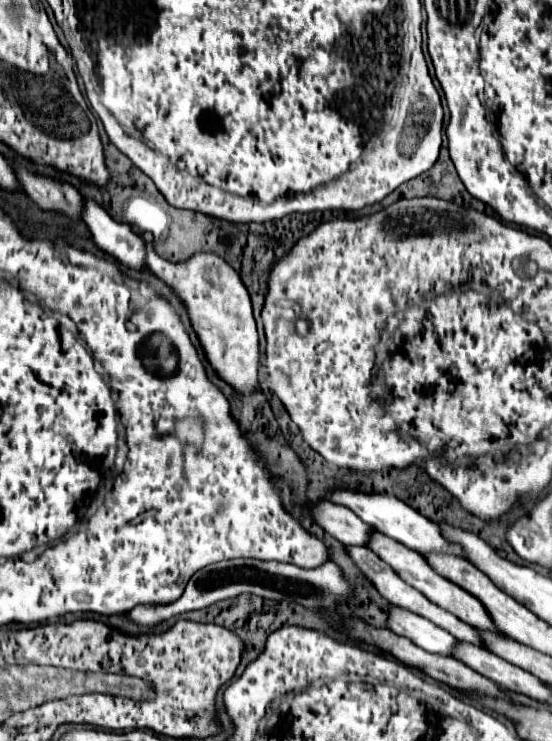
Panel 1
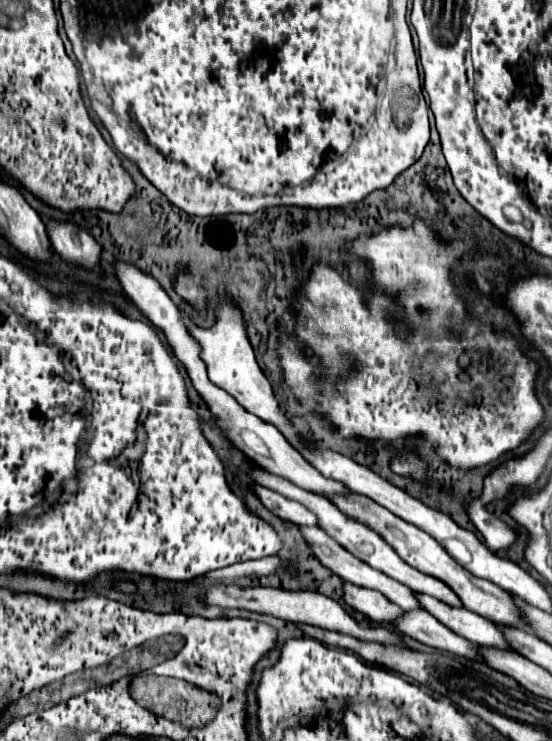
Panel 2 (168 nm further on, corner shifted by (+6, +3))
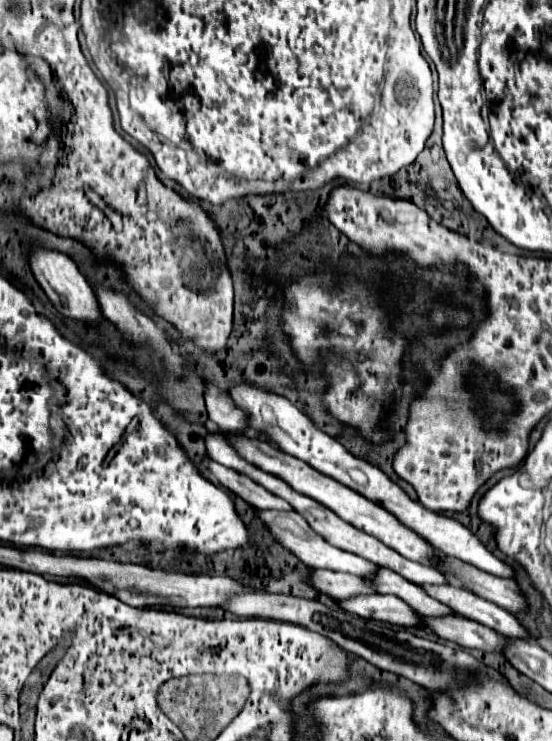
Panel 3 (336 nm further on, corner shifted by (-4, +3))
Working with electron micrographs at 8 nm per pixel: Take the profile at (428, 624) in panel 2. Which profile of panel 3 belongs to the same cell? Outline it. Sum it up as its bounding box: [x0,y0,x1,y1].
[337,594,421,626]

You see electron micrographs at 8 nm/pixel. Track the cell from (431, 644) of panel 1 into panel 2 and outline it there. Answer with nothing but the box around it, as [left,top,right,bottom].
[345,584,403,624]

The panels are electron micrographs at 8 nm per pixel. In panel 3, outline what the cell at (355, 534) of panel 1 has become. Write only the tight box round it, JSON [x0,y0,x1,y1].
[203,458,293,510]

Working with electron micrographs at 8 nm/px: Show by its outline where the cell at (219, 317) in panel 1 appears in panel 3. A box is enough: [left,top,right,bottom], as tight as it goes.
[229,384,515,578]

